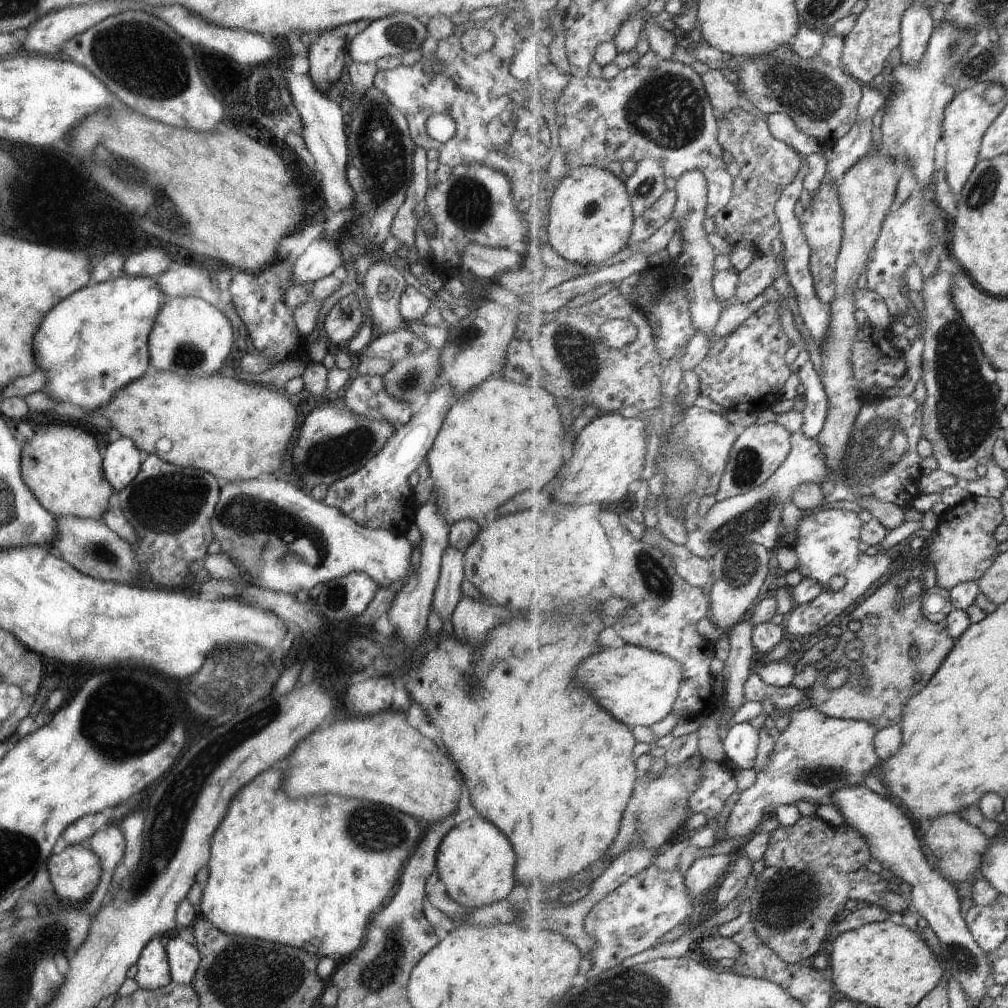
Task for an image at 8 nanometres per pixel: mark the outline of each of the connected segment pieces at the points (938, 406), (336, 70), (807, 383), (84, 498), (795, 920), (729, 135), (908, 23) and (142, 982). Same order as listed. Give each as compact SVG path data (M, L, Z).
M937 265L923 286L926 331L921 379L927 395L923 430L924 439L933 444L938 467L955 476L959 483L968 485L981 480L975 468L981 458L989 459L994 455L994 448L1003 431L995 412L995 392L991 382L985 378L999 376L965 318L959 314L959 308L953 304L955 275L956 272L940 270Z
M323 30L318 35L317 40L308 47L307 74L311 82L325 93L331 84L339 82L343 66L345 66L348 42L343 32L336 37L332 30Z
M800 349L790 370L797 374L805 388L803 394L805 406L801 412L804 423L801 431L807 438L818 438L818 434L824 430L827 416L829 416L829 396L827 396L825 384L823 384L820 374L815 372L811 354L805 349Z
M72 423L69 426L37 425L34 434L21 446L21 478L41 507L57 518L75 516L97 520L107 510L108 500L114 489L105 481L103 460L99 456L97 444L89 434Z
M811 815L800 819L789 827L779 825L770 833L768 850L764 852L764 871L759 875L759 884L751 894L750 914L757 936L773 948L785 962L792 964L810 963L814 957L823 950L830 923L835 923L837 918L843 917L843 908L848 900L870 902L872 905L882 907L889 914L905 914L910 908L907 900L901 894L895 894L887 888L887 884L874 877L873 872L866 864L873 860L871 850L857 828L844 824L840 827L831 826L825 820Z
M735 108L727 114L718 114L720 123L719 144L733 156L740 173L735 179L734 194L728 206L717 212L713 221L716 232L734 249L747 248L757 254L772 251L771 242L781 238L781 228L776 205L785 188L803 174L803 156L789 144L777 140L770 132L768 123L743 108Z
M917 2L909 6L901 24L902 42L897 59L907 66L919 66L925 58L933 32L935 24L929 8Z
M157 936L143 946L136 965L137 974L134 980L138 989L153 991L169 984L166 951Z

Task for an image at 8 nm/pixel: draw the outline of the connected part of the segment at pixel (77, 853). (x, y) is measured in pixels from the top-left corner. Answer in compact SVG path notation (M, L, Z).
M81 844L66 845L59 854L50 854L45 870L58 899L80 901L91 895L101 875L99 858Z

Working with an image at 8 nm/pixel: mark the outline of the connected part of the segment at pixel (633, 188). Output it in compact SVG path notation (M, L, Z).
M645 158L636 166L636 171L625 179L632 196L632 208L637 219L642 219L643 214L655 205L667 192L665 186L666 172L663 164L653 158Z

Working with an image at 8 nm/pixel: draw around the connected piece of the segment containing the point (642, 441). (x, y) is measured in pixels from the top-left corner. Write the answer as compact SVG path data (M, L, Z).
M599 413L573 442L566 464L557 477L559 488L555 498L561 504L581 502L581 504L607 504L624 500L633 493L641 481L647 456L647 432L641 418L625 418L617 413Z

